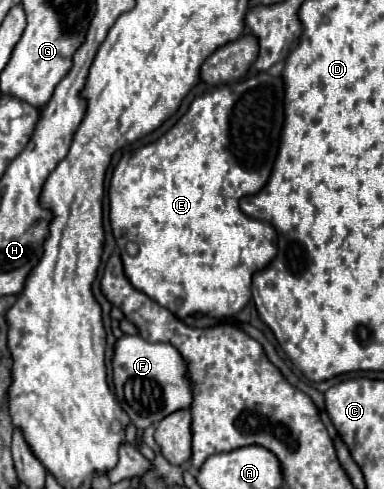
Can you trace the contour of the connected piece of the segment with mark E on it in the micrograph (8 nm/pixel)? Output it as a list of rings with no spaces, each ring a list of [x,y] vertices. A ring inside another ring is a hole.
[[[259,73],[251,79],[241,81],[241,83],[223,85],[223,87],[217,87],[209,93],[203,93],[203,95],[193,99],[189,111],[165,135],[161,135],[157,141],[141,147],[141,151],[135,149],[135,151],[123,153],[121,161],[117,163],[117,167],[113,171],[111,185],[109,185],[111,229],[113,229],[113,235],[115,235],[115,241],[121,249],[123,265],[127,263],[125,265],[127,267],[127,279],[137,291],[145,293],[147,297],[151,297],[153,301],[157,301],[159,305],[169,309],[179,319],[185,319],[187,315],[193,315],[193,313],[205,313],[205,315],[219,317],[219,319],[237,315],[251,299],[251,277],[253,277],[253,273],[265,269],[273,261],[273,257],[277,255],[277,247],[275,247],[277,233],[275,233],[273,225],[269,225],[265,221],[251,219],[245,213],[241,213],[239,199],[243,195],[257,193],[267,183],[267,179],[271,175],[271,169],[273,169],[273,163],[275,163],[275,157],[277,157],[277,151],[279,151],[279,137],[281,137],[281,127],[283,127],[283,117],[285,117],[285,113],[283,113],[283,95],[285,95],[285,91],[283,91],[281,77],[273,77],[269,73]],[[129,241],[137,243],[137,247],[139,247],[139,253],[135,257],[125,253],[125,245]]]

